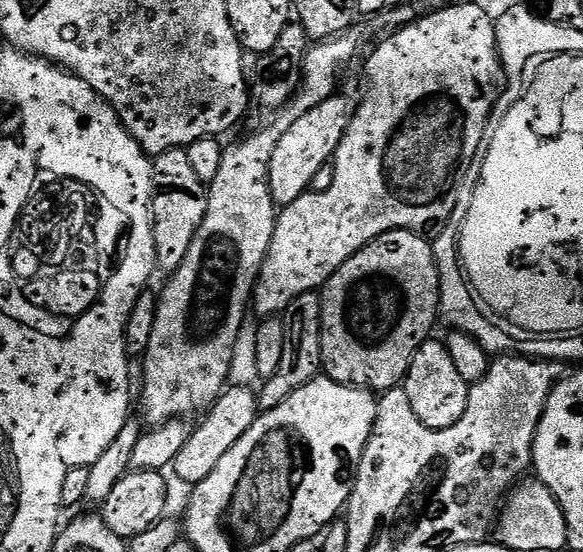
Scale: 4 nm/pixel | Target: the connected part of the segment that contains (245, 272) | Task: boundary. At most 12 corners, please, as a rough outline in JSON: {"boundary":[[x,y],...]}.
{"boundary":[[361,39],[310,46],[292,104],[226,146],[203,225],[160,292],[144,422],[204,416],[279,208],[275,145],[338,90]]}

